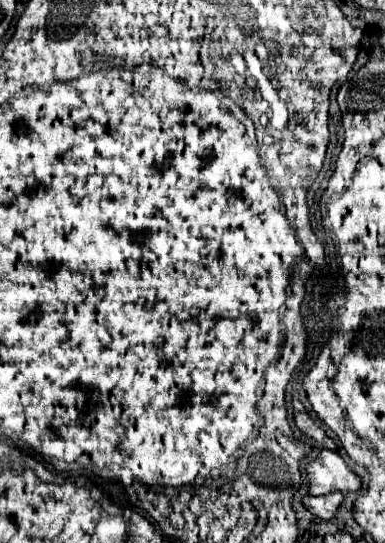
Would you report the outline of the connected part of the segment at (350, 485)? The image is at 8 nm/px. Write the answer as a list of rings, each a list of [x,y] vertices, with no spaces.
[[[322,449],[320,455],[308,463],[306,473],[310,495],[326,495],[332,491],[354,493],[362,487],[360,477],[354,475],[344,459],[330,449]]]

